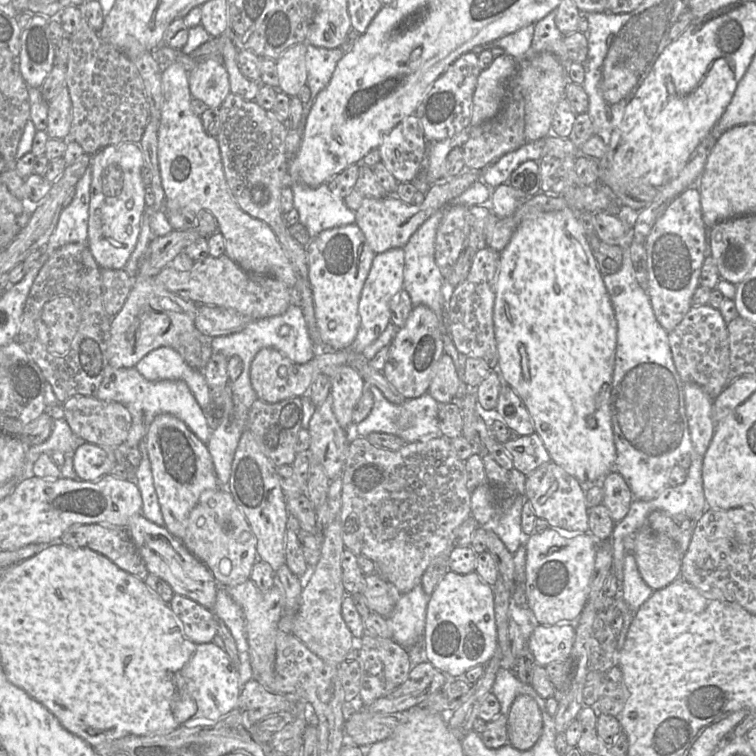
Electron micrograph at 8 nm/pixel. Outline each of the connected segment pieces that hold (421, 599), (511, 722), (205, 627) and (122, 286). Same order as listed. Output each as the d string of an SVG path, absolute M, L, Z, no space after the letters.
M418 584L408 593L397 594L393 612L389 617L384 617L392 639L403 648L408 649L424 639L429 600L430 596Z
M518 695L508 714L508 742L520 751L531 749L540 739L542 714L537 702L529 695Z
M174 594L169 606L190 641L197 644L212 642L217 630L216 616L211 610L179 594Z
M101 269L103 305L106 313L115 317L123 308L134 284L124 269Z

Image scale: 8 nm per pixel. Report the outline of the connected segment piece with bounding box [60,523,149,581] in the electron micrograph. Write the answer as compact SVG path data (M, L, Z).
M99 523L77 524L65 531L60 543L72 548L94 550L143 581L149 573L126 528Z

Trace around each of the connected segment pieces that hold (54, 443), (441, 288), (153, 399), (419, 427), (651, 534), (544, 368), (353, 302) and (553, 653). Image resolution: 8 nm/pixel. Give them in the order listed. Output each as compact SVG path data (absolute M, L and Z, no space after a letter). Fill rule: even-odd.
M64 418L56 419L53 423L53 430L47 440L41 444L26 448L23 479L34 476L32 472L33 465L41 454L51 455L58 451L64 455L73 456L76 449L84 443L72 432Z
M437 210L413 233L403 248L405 256L403 289L408 292L413 306L429 304L439 314L442 294L445 294L447 287L435 260L435 239L443 215L444 210Z
M108 365L97 398L122 404L132 416L132 425L126 441L114 450L117 460L118 455L125 456L130 449L138 447L146 437L151 423L160 414L171 414L183 421L203 443L207 444L210 440L212 431L207 413L200 407L183 380L149 381L138 372L136 367L114 368Z
M368 386L368 389L374 396L373 408L366 419L353 425L351 436L367 437L375 432L387 433L399 436L406 443L443 436L438 422L439 403L429 393L418 398L405 400L401 405L396 405L389 402L376 386Z
M645 526L635 534L634 557L644 582L654 591L681 576L683 555L678 544L665 534Z
M567 207L562 210L527 215L516 228L510 242L500 254L500 270L496 283L493 310L494 333L499 355L497 371L525 404L551 461L575 477L584 486L593 486L615 469L617 457L610 416L611 383L617 344L617 321L607 292L603 274L588 243L588 236L578 220L578 214Z
M356 223L323 230L310 240L306 252L320 340L326 349L347 350L360 327L360 296L375 253Z
M569 624L538 625L527 639L537 665L565 662L572 650L576 629Z

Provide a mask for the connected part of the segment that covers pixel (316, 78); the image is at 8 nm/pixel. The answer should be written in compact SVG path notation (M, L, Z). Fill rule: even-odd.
M306 45L306 85L311 91L310 99L315 99L317 94L327 86L343 55L344 52L340 47L328 49Z

